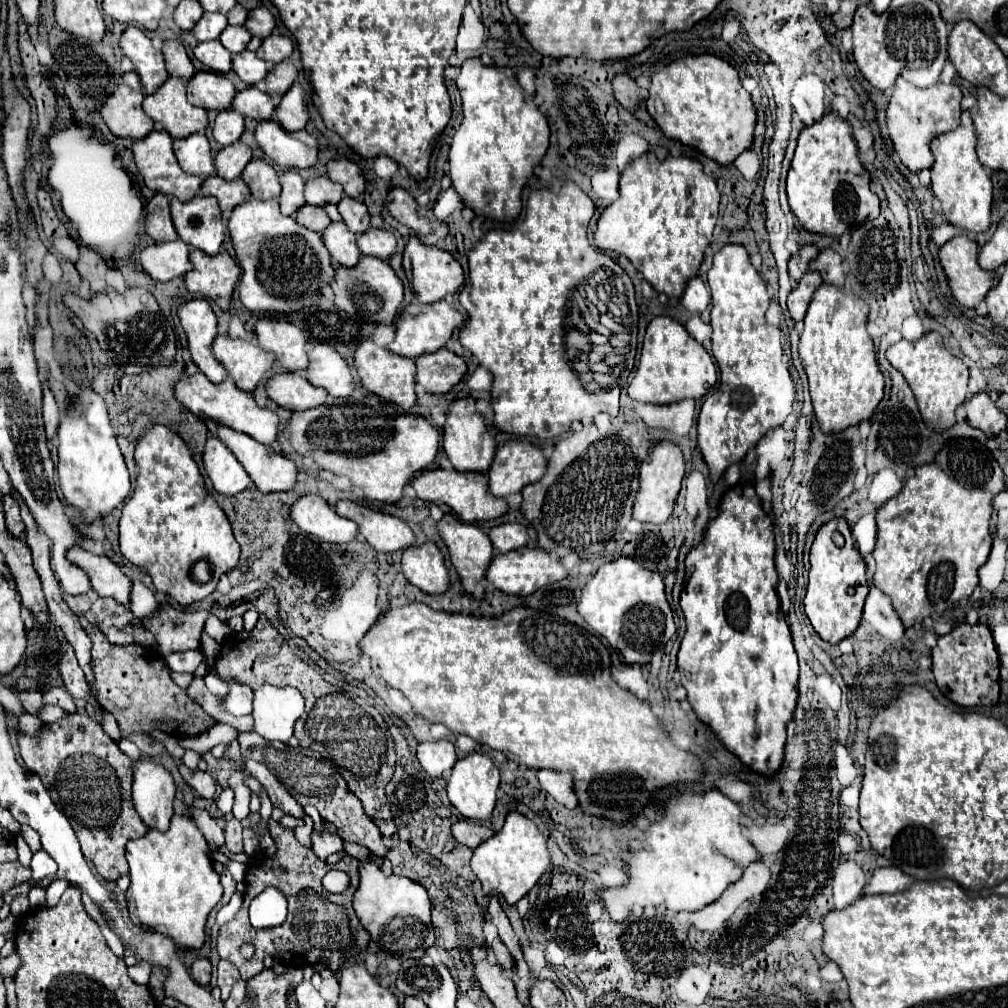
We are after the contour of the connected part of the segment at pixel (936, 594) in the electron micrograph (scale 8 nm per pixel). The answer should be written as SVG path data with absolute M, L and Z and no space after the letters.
M952 440L948 444L944 444L944 448L938 452L936 460L924 466L916 468L916 474L910 476L902 488L902 492L898 496L894 496L892 500L888 500L876 514L876 526L878 526L878 542L876 548L872 552L874 560L876 560L876 572L874 572L874 586L878 590L882 590L890 600L894 610L898 612L904 628L912 628L916 624L922 624L922 620L926 616L930 616L932 612L936 614L944 614L946 610L950 610L960 598L968 598L974 588L978 586L978 568L988 560L990 554L990 546L992 546L992 536L990 536L990 516L992 516L992 498L1004 490L1004 476L1002 470L998 466L998 462L992 458L992 454L978 442L974 440Z

